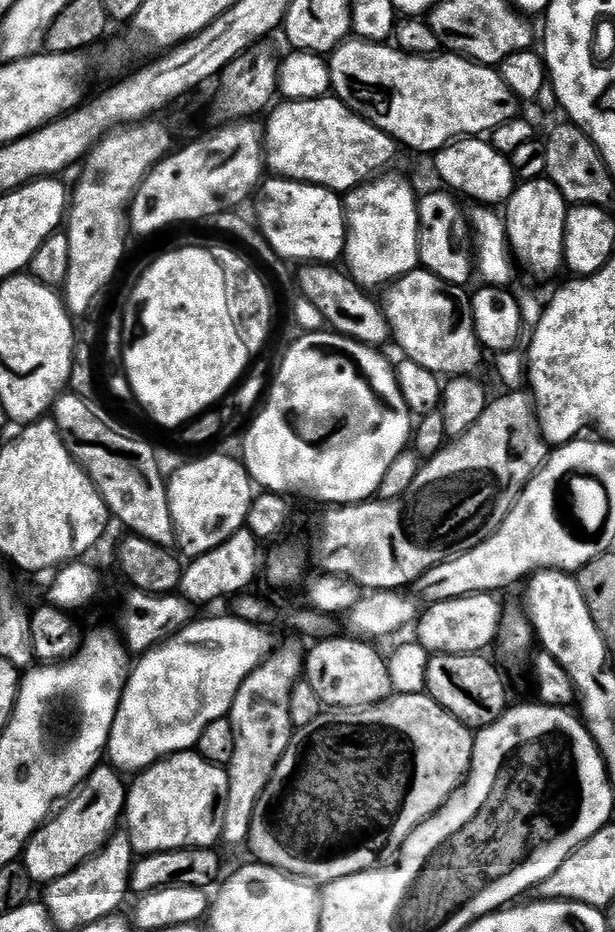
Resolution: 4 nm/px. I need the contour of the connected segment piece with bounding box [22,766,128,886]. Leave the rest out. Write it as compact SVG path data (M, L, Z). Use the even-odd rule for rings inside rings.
M111 766L96 767L79 791L55 815L40 825L40 829L34 833L22 852L22 863L29 871L32 881L37 885L47 886L53 880L78 870L78 866L82 866L90 857L104 849L117 831L116 823L119 820L121 823L126 812L128 788L123 778L125 779Z

